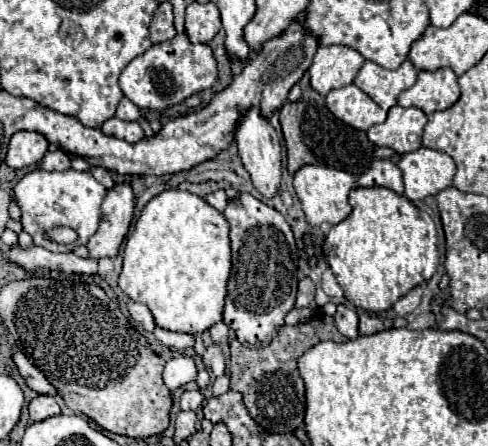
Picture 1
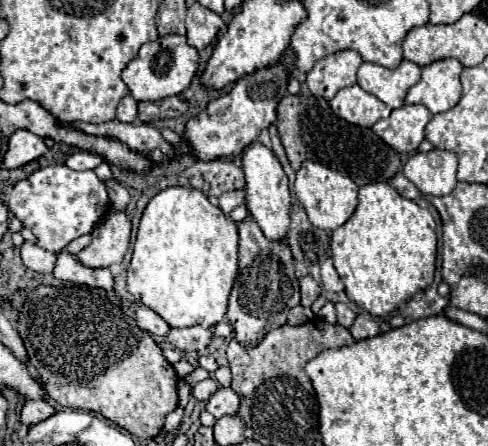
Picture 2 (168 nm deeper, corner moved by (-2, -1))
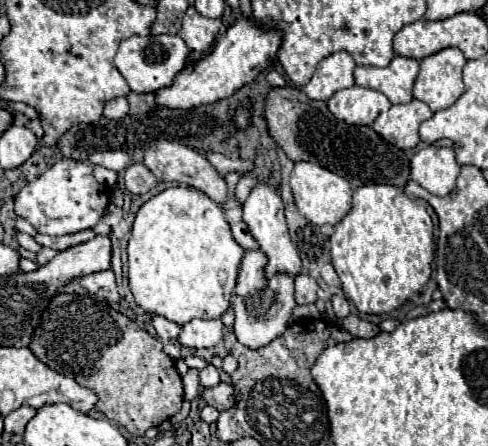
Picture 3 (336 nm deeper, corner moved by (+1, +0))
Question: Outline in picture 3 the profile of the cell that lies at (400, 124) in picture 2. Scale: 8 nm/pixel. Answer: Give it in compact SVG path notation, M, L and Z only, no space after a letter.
M411 100L409 104L397 104L391 106L385 118L381 116L373 122L373 130L381 134L389 144L407 150L415 148L419 144L419 124L423 120L429 120L433 112L425 102Z

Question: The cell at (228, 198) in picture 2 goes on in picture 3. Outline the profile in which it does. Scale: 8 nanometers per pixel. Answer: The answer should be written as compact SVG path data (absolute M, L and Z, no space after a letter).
M243 176L243 178L239 180L237 188L235 188L235 200L237 200L239 204L243 204L255 184L257 184L257 178L253 178L253 176Z

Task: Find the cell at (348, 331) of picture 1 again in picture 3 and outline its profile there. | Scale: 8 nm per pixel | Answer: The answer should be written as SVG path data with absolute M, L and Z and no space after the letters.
M333 296L331 302L333 302L333 312L335 312L337 318L345 318L345 316L349 316L351 306L349 306L349 302L347 302L343 296Z

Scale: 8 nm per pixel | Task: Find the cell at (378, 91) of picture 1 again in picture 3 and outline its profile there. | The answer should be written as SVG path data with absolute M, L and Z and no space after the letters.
M395 56L391 64L385 68L357 66L355 84L385 94L391 104L407 104L413 100L411 90L417 72L419 72L419 62L415 58Z

